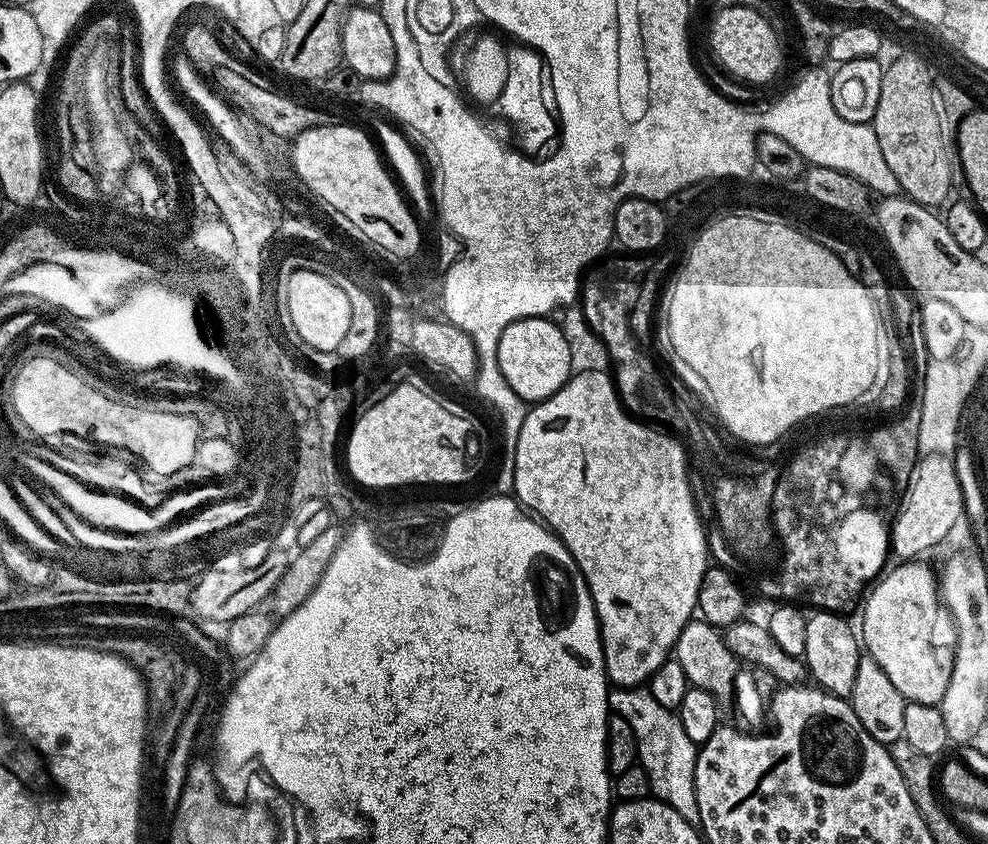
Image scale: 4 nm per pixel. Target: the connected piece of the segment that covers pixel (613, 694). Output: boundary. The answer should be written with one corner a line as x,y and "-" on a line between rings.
643,687
617,688
608,693
608,706
615,715
630,722
634,738
638,738
638,763
650,778
652,796
670,805
682,818
699,821
698,802
694,794
694,766
698,746
686,738
679,715
666,706
658,706
654,698

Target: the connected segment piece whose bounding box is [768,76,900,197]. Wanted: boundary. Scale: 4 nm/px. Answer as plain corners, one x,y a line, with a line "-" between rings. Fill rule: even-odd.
800,76
791,86
796,92
791,88
784,92
788,104
780,104
780,108
776,108
776,116
780,116
780,120
776,120
776,116
768,116
768,130
780,128
778,138
788,136
786,142
792,140
790,146
796,144
794,150
800,148
798,154
808,152
808,157
812,156
809,165
832,167
845,172
879,197
897,195
900,183
894,174
890,174
886,158
882,158
882,149
878,147
878,138
871,124
846,122
846,118
834,110
832,88
824,88
824,80
816,84
816,80
806,80

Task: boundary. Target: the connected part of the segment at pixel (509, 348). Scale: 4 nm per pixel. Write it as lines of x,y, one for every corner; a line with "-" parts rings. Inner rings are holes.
543,316
510,322
510,326
502,330
502,338
498,342
498,366
502,370
502,378
510,382
510,390
529,405
550,398
573,375
570,348
561,325

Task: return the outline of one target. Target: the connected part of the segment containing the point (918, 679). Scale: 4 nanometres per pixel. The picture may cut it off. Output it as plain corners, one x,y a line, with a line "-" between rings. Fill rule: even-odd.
924,562
897,563
898,566
893,572
885,571
875,581
874,587
863,601
865,604
862,644
867,655
872,656
874,662
882,666
882,670
886,670
890,682
898,686
905,701
936,706
950,686
950,676
955,662
956,624
941,601
937,573
932,573
926,565
920,563

